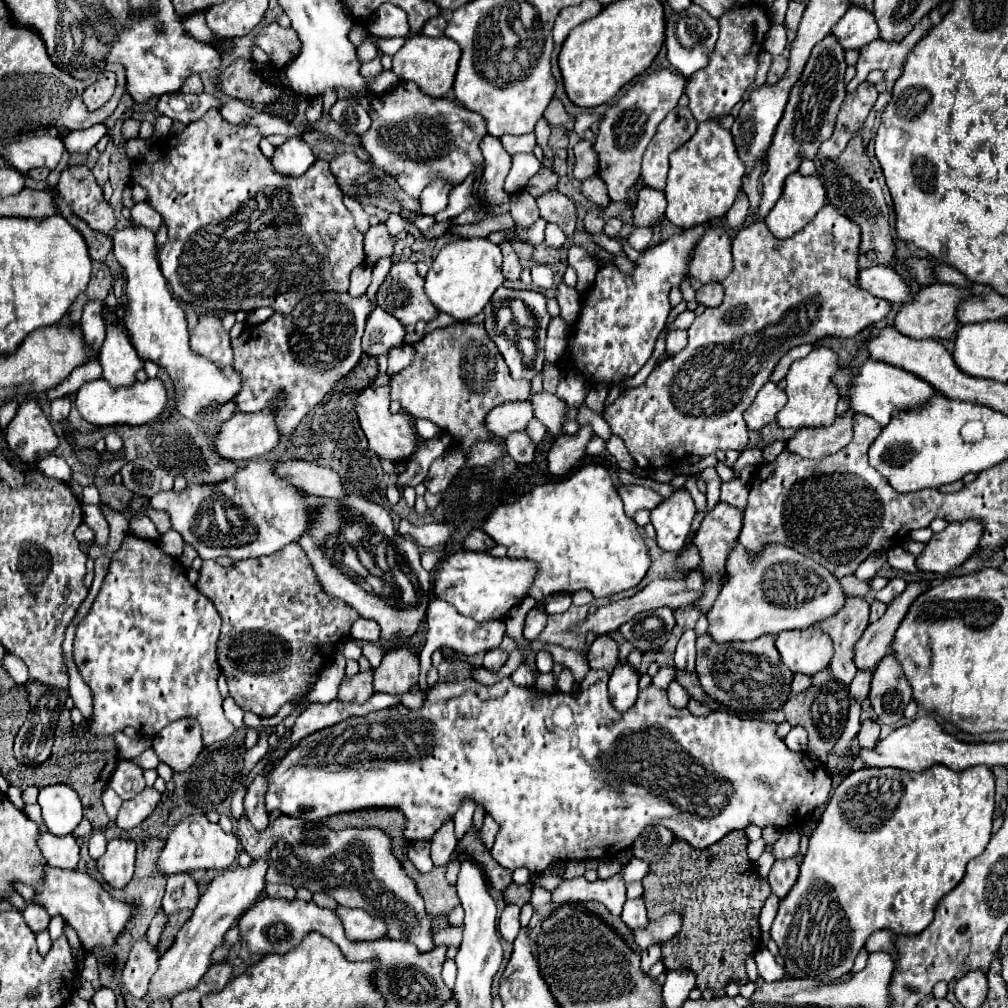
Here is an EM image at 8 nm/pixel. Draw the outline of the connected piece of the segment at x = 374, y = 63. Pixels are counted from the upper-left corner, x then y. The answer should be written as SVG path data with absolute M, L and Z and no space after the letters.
M378 50L378 56L376 56L374 60L366 62L366 64L362 66L362 72L364 72L364 76L374 76L374 74L382 72L382 64L380 64L380 60L382 60L382 52Z

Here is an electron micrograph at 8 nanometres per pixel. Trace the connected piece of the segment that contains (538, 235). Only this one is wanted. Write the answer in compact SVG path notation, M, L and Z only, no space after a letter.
M538 218L528 230L522 230L522 228L516 226L516 232L518 232L518 236L520 236L522 240L526 240L526 242L538 246L538 244L544 240L544 220Z

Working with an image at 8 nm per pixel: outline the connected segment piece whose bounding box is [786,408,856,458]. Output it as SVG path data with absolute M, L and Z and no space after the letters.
M848 408L830 426L802 428L786 442L786 448L804 458L822 458L822 456L836 454L840 448L852 442L854 416L856 412Z

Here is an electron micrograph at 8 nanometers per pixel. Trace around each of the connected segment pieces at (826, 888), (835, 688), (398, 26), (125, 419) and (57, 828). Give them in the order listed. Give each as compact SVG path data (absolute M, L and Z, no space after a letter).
M934 764L932 768L924 772L912 772L912 770L902 770L902 768L860 768L844 778L844 782L834 790L820 824L810 836L808 852L800 864L800 876L788 896L780 902L778 916L772 924L772 940L778 944L780 954L786 964L788 976L794 978L816 978L816 980L838 980L846 972L852 970L854 958L858 950L864 946L866 938L880 928L890 928L894 934L918 934L922 932L934 918L934 910L938 902L958 886L958 882L964 876L966 864L976 856L982 854L988 840L990 840L990 830L992 830L992 814L994 814L994 774L986 766L972 766L962 772L950 770L944 764Z
M832 678L832 680L824 682L822 686L810 686L806 692L790 696L786 700L786 704L782 706L782 712L792 726L800 724L806 728L806 732L808 732L806 752L810 756L814 756L816 760L824 762L824 756L834 748L834 744L840 740L840 736L844 732L844 726L848 720L848 706L850 706L848 688Z
M382 4L370 26L370 34L378 36L378 38L392 38L392 36L408 36L410 34L410 26L408 26L408 16L402 8L398 8L396 4Z
M160 378L136 382L136 388L132 388L132 392L112 392L112 388L104 384L104 380L86 382L76 392L76 408L80 416L96 426L110 426L110 424L144 426L162 416L166 412L166 406L168 406L168 392Z
M54 784L40 788L38 804L46 828L56 836L68 836L82 820L82 804L74 788L66 784Z

